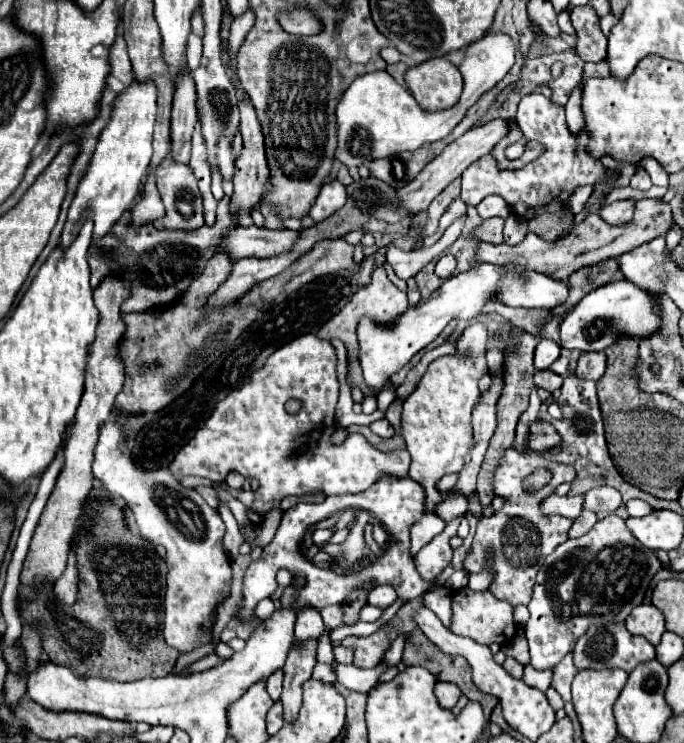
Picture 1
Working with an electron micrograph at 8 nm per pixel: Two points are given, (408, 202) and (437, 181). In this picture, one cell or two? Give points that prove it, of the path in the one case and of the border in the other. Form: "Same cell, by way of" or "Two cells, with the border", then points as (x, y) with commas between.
Same cell, by way of (424, 192)

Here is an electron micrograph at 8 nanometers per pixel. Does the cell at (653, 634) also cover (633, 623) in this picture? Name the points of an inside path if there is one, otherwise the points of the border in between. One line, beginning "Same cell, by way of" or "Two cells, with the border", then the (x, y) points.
Same cell, by way of (649, 627)

